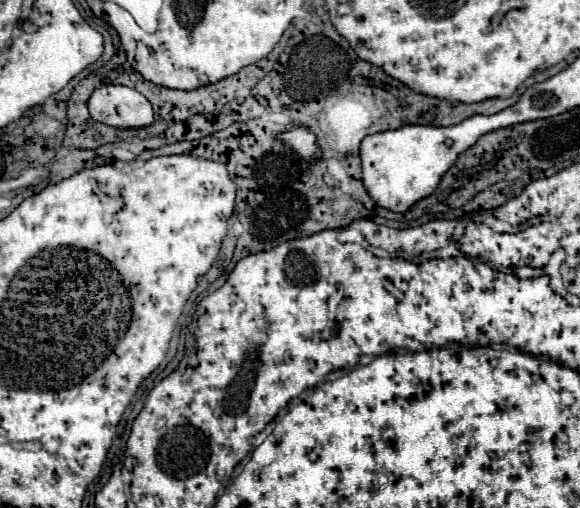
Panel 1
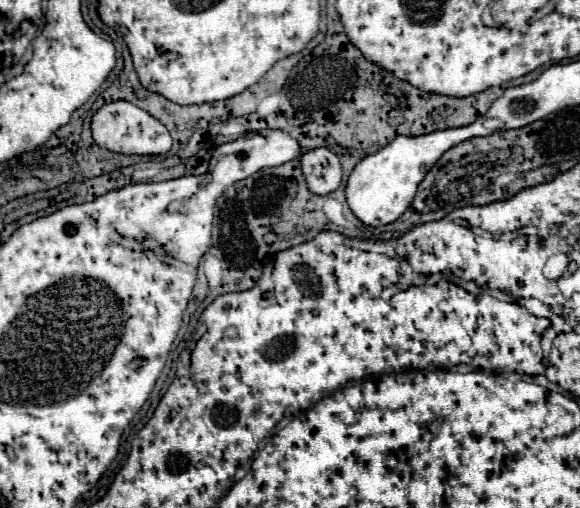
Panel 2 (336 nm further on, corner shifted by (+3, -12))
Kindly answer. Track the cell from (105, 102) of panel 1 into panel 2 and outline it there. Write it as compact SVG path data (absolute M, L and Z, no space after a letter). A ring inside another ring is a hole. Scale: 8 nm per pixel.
M117 100L103 104L91 120L91 130L93 138L101 148L107 148L111 152L121 152L121 154L165 154L171 150L171 136L167 128L159 122L153 120L145 110L137 108L131 102Z

